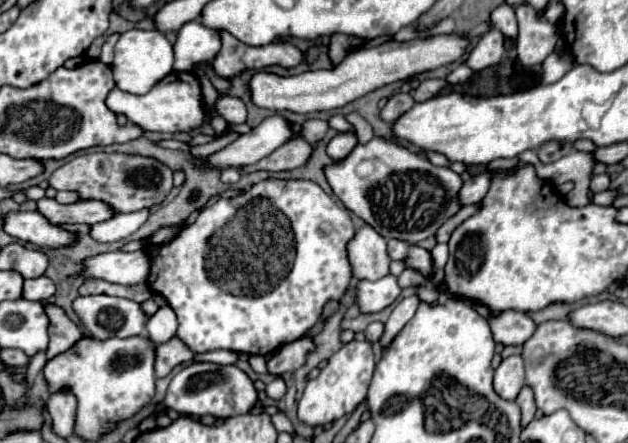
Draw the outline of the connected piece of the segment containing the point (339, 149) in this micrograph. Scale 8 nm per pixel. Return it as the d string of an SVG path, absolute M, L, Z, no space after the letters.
M336 134L330 142L328 142L328 156L334 160L334 162L340 162L344 160L356 146L356 138L352 134Z

